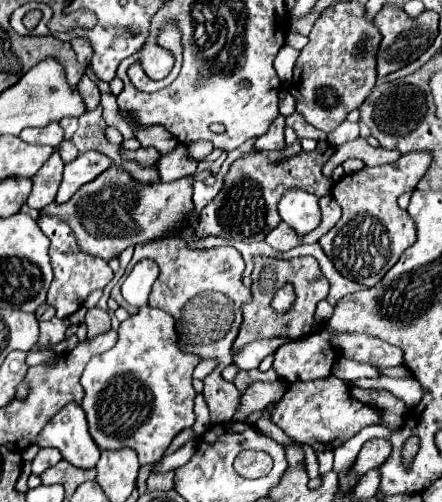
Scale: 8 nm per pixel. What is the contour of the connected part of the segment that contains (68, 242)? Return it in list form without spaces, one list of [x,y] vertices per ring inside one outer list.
[[[45,215],[45,217],[39,217],[37,223],[39,223],[41,231],[51,239],[49,257],[51,257],[55,279],[53,279],[53,283],[49,287],[47,303],[51,307],[55,307],[59,319],[65,319],[65,317],[69,317],[71,313],[75,313],[83,305],[83,301],[87,299],[87,295],[93,289],[105,289],[105,285],[113,279],[113,271],[107,265],[107,261],[81,253],[79,243],[75,241],[75,235],[71,233],[71,229],[61,219]]]

